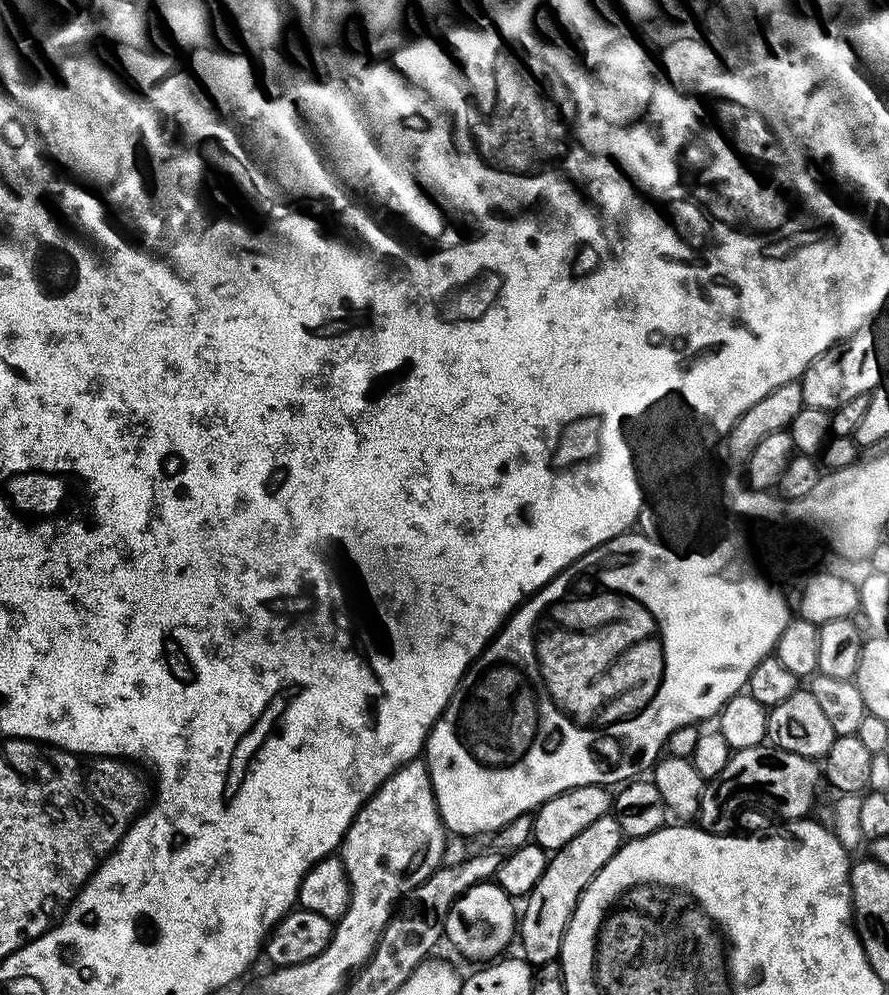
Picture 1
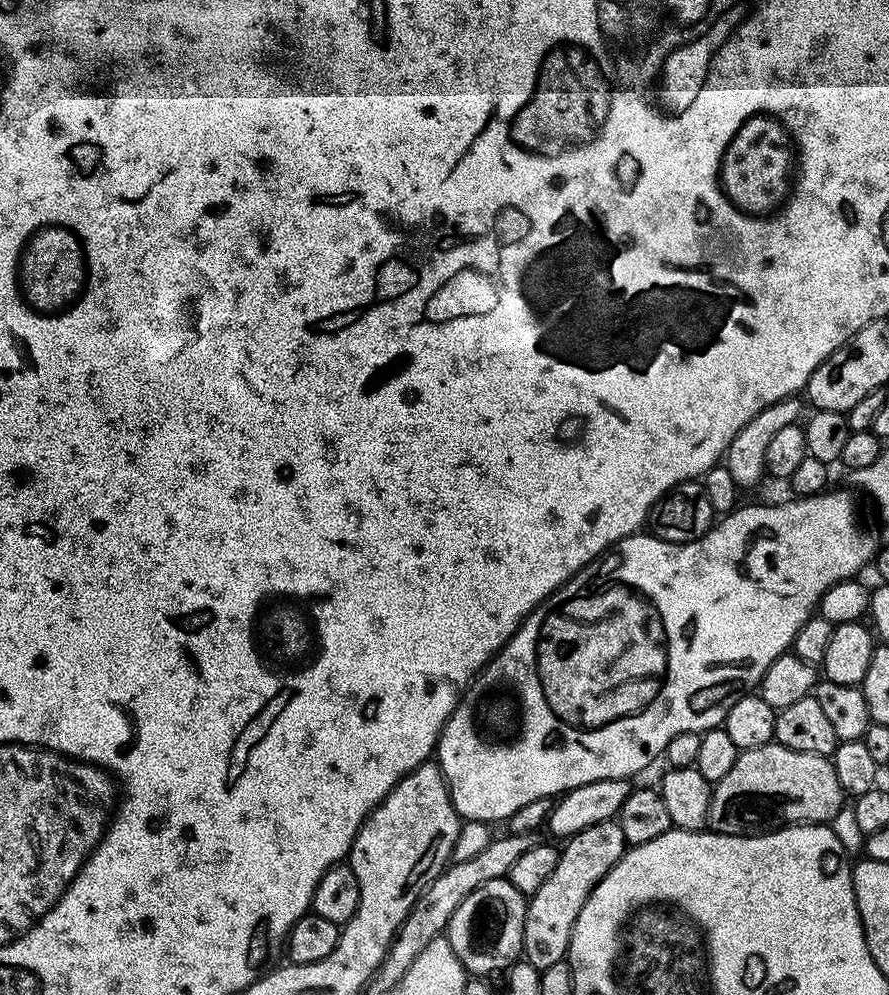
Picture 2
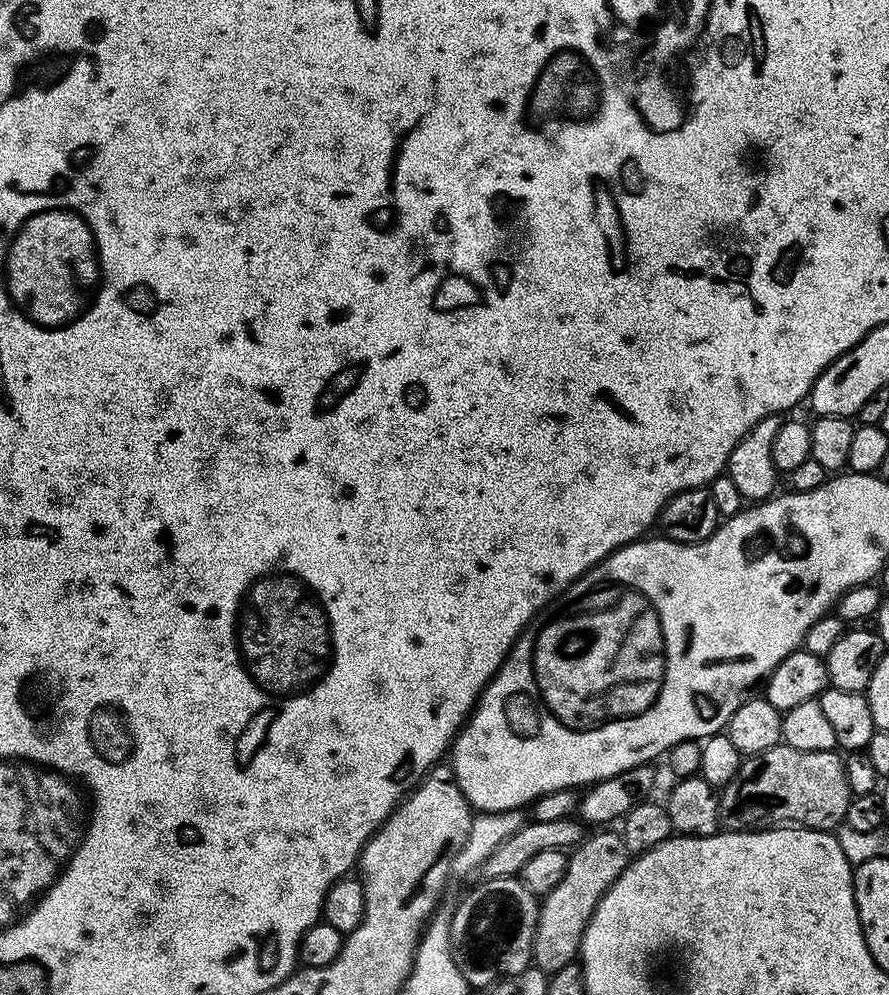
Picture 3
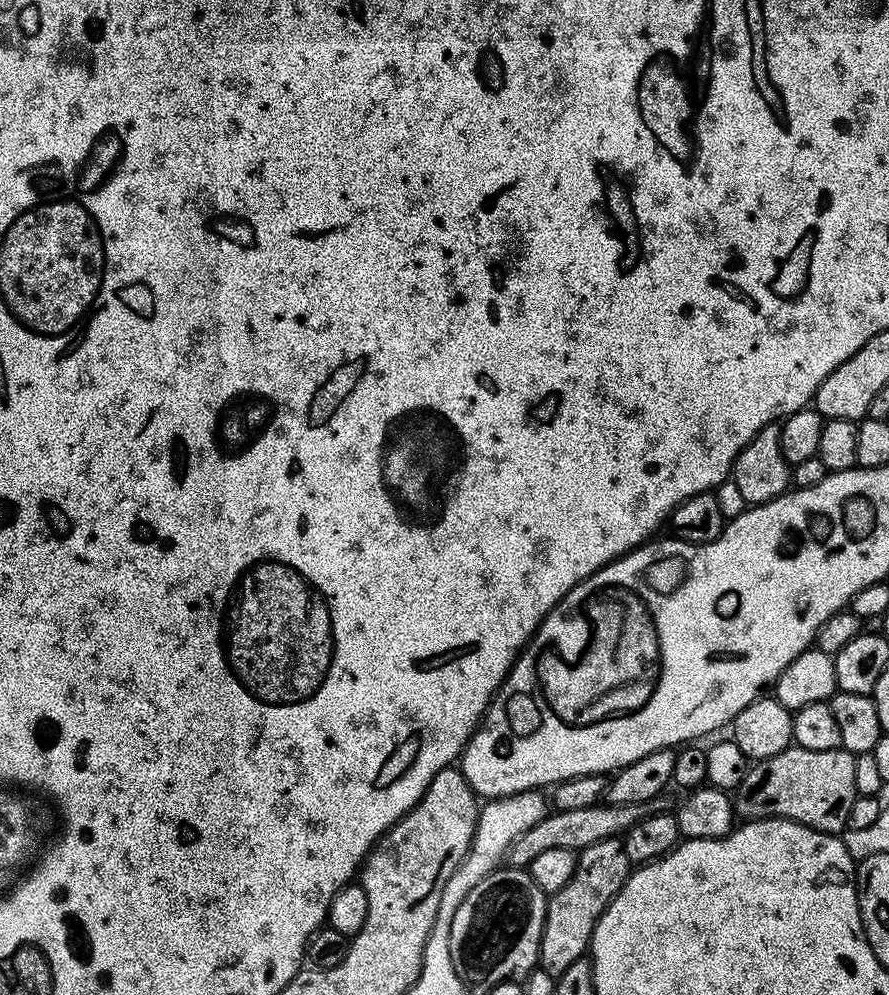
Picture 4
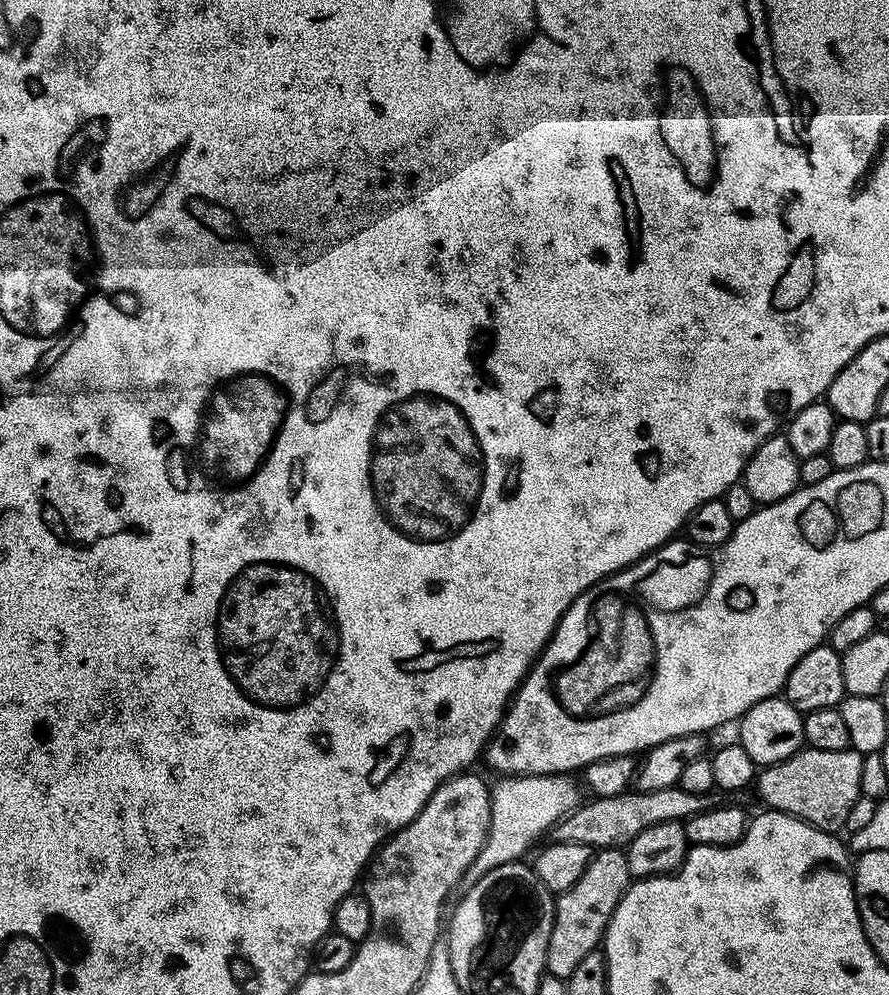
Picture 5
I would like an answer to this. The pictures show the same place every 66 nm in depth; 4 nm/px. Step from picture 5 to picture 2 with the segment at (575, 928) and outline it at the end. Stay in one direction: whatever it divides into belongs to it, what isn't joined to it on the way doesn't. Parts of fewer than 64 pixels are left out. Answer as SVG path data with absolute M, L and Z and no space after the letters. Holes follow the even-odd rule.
M616 820L586 826L586 830L567 837L563 844L564 848L559 849L558 866L551 868L547 873L549 876L537 886L526 910L522 956L527 964L541 970L567 961L574 922L578 922L578 914L582 914L582 906L586 906L586 898L590 898L598 882L614 870L626 851L622 826Z

